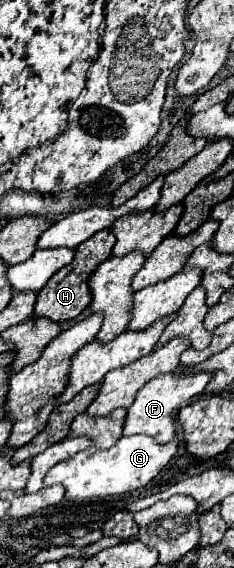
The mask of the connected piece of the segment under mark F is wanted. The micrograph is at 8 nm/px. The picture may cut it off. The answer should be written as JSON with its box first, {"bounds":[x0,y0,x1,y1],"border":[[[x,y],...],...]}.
{"bounds":[122,374,210,442],"border":[[[160,374],[154,380],[146,382],[144,388],[138,390],[134,404],[128,408],[128,416],[124,422],[124,430],[122,436],[132,436],[132,434],[148,434],[152,438],[156,438],[156,442],[170,442],[174,438],[174,420],[176,414],[182,406],[186,406],[196,394],[204,392],[204,386],[208,384],[210,374],[194,374],[194,376],[186,376],[186,378],[174,378],[174,374]]]}

